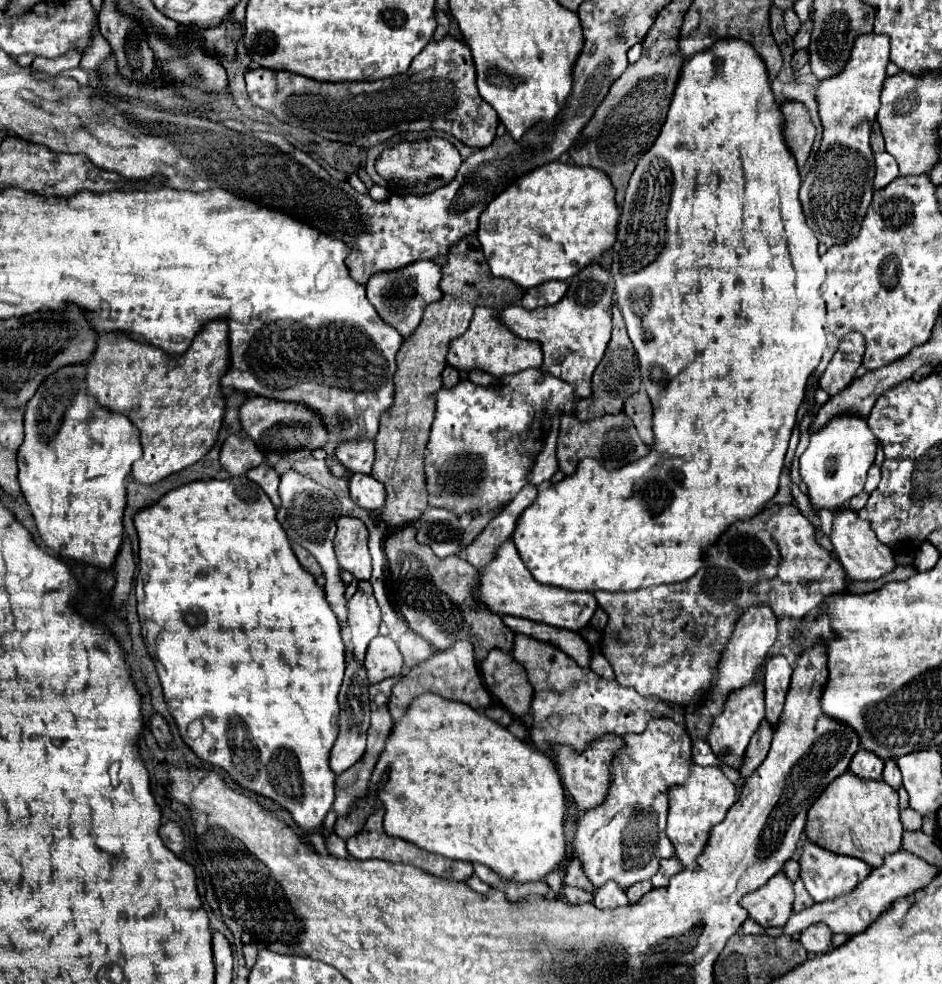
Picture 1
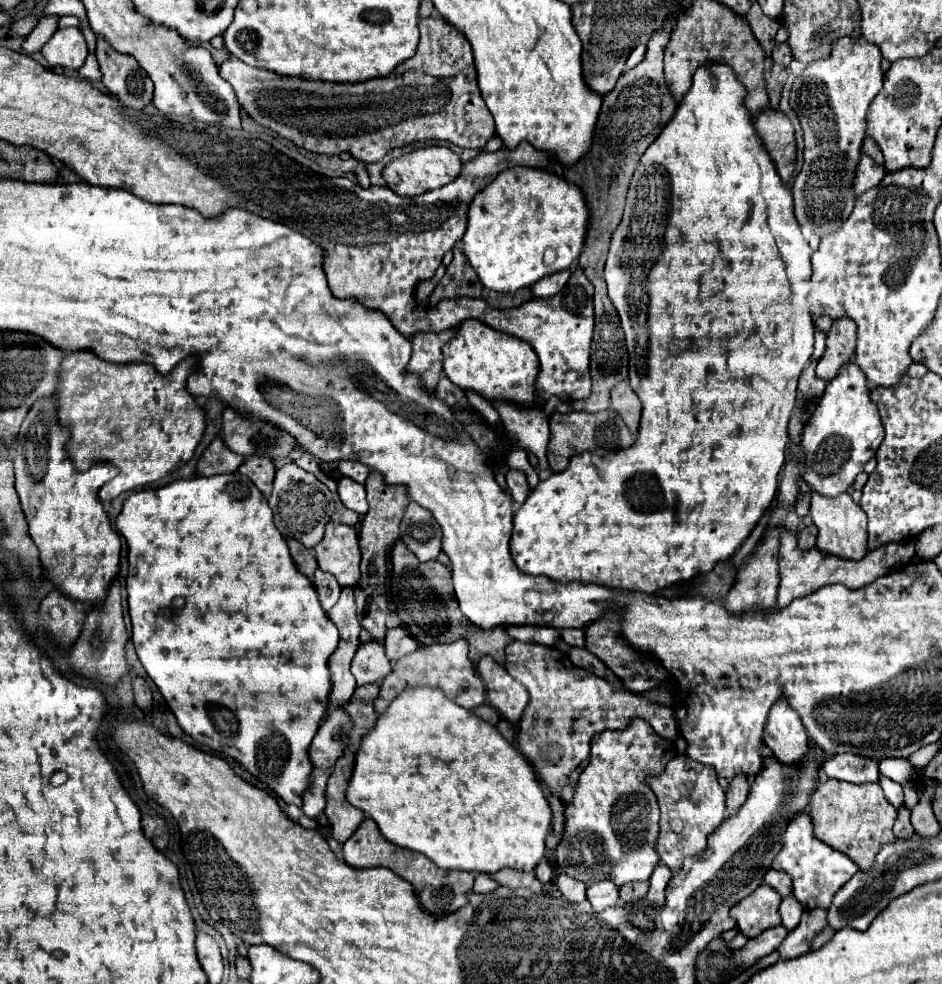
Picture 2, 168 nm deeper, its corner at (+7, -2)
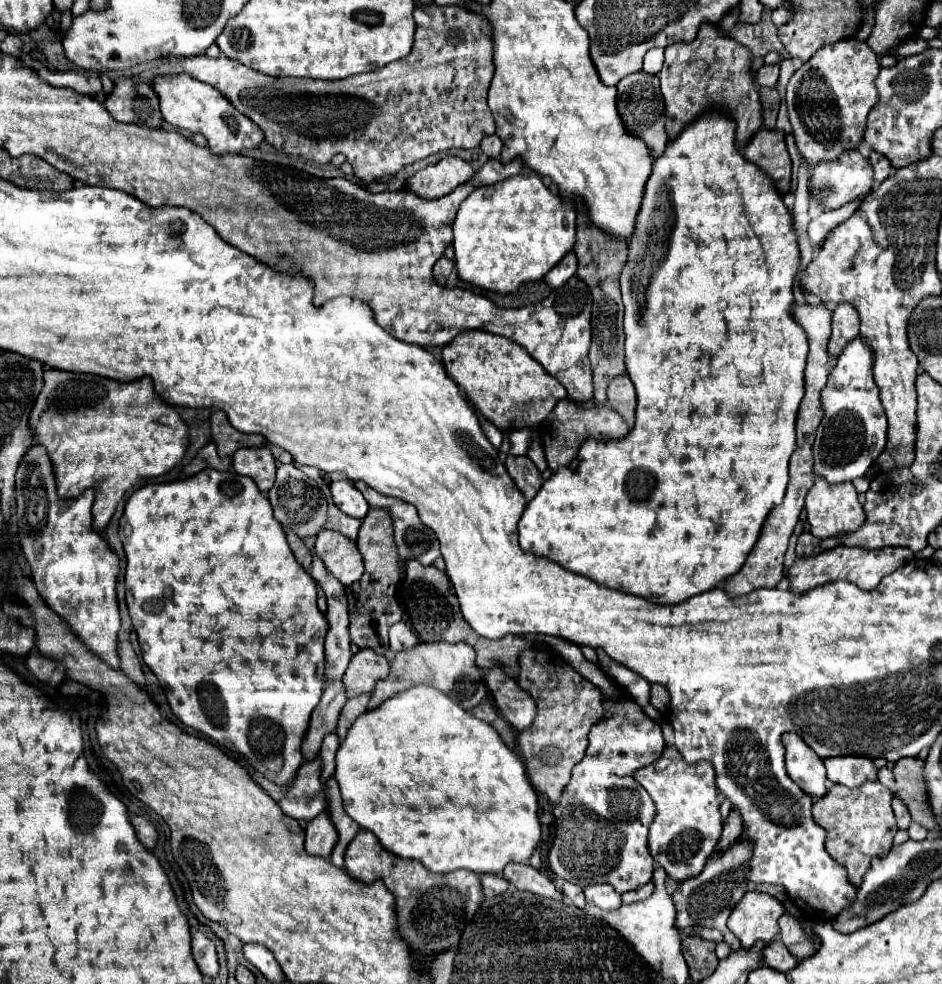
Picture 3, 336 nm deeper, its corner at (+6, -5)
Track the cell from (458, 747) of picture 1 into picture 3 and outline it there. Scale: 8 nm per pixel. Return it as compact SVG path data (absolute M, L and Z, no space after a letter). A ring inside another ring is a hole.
M430 686L408 688L400 694L384 700L378 708L366 710L364 714L360 714L354 720L354 724L348 728L346 738L342 740L342 744L336 752L336 774L334 774L334 778L336 778L340 792L342 792L344 810L352 820L356 820L364 830L372 830L372 834L380 840L384 850L388 850L390 854L396 854L400 858L418 860L430 872L444 874L444 872L466 868L466 870L472 870L476 874L486 874L486 872L500 874L508 862L526 864L528 858L532 856L536 844L540 842L538 796L536 796L536 790L532 788L532 784L526 776L522 760L502 742L502 738L498 736L498 732L490 724L478 720L470 712L464 712L464 708L460 708L448 694L444 694L436 688L430 688Z

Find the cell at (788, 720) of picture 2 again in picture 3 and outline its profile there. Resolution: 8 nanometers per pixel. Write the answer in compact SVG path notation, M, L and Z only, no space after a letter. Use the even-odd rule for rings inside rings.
M788 732L782 738L784 738L784 746L786 746L788 776L806 794L822 798L830 788L830 782L826 778L824 762L816 756L816 752L812 748L806 746L806 742L800 736Z

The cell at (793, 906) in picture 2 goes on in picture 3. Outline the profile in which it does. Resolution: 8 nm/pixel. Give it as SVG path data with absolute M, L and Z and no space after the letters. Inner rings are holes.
M784 914L780 918L780 940L784 942L784 946L790 950L790 954L796 958L796 960L804 960L804 958L810 958L818 952L820 948L820 940L816 940L814 936L808 936L798 918L790 916L790 914Z

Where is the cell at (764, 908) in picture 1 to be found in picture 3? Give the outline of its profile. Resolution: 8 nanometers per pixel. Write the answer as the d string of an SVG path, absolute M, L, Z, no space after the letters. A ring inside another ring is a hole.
M746 892L728 918L728 930L736 934L742 948L750 948L756 942L772 942L778 936L778 918L784 914L784 906L770 894Z

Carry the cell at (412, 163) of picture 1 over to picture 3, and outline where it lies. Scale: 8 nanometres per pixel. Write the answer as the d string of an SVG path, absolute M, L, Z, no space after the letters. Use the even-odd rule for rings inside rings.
M448 156L448 158L442 158L438 164L432 164L416 172L408 180L408 190L420 198L434 200L450 194L460 184L472 180L472 176L474 176L474 170L468 162L456 156Z

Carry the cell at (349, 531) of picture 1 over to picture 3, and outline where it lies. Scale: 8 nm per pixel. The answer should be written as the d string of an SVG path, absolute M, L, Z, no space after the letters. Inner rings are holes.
M322 530L316 536L314 548L326 568L344 584L350 586L364 574L364 562L358 552L356 542L348 540L340 532Z

